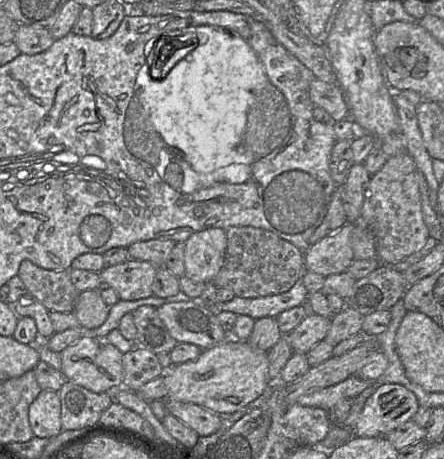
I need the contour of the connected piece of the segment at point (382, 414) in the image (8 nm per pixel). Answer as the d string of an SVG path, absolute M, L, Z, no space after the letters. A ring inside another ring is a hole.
M383 384L367 399L353 425L355 437L386 437L408 422L420 404L413 392L401 384Z

